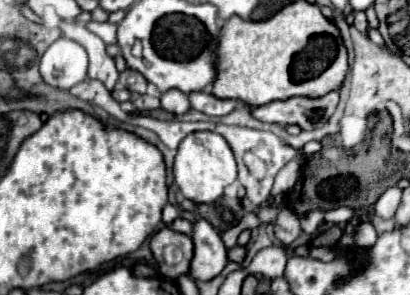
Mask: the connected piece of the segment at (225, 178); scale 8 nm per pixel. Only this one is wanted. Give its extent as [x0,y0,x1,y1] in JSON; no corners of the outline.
[174,131,238,203]

